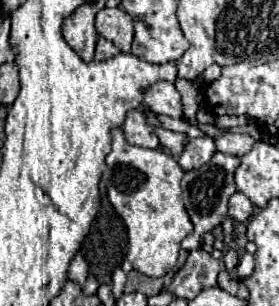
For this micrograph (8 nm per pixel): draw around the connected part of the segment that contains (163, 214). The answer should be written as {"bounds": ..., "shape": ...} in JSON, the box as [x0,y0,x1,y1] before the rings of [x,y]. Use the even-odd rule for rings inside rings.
{"bounds":[102,128,192,278],"shape":[[[120,128],[112,130],[112,150],[106,156],[102,182],[108,190],[108,200],[124,220],[128,230],[128,260],[134,270],[150,278],[166,276],[178,260],[180,242],[192,232],[192,222],[184,208],[180,178],[184,170],[164,150],[144,150],[124,140]]]}

